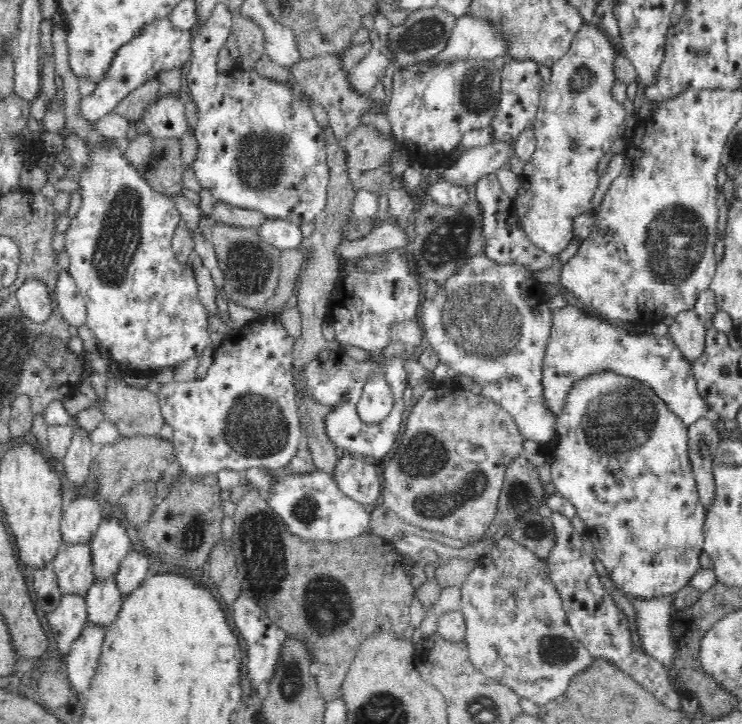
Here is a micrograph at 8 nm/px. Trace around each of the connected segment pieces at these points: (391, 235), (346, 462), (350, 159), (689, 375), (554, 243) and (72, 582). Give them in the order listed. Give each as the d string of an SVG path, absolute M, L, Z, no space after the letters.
M387 194L378 196L377 222L372 230L360 238L347 239L336 246L336 256L341 259L356 259L360 256L383 253L397 248L408 249L410 243L405 228L394 227L388 216Z
M340 453L332 470L332 478L336 481L338 489L359 505L372 508L383 498L383 485L380 484L378 472L363 458Z
M361 123L340 143L353 178L384 166L397 145L392 136L380 135L371 124Z
M566 305L554 309L542 366L543 408L557 418L570 389L586 377L598 373L616 373L619 377L632 378L648 385L666 408L682 419L682 424L686 426L696 422L700 416L721 423L718 415L706 408L706 402L702 401L696 389L691 363L669 335L659 336L649 331L629 332L612 325L609 320L595 317L584 308Z
M584 22L572 38L567 54L550 67L551 78L541 91L539 107L530 128L537 142L534 155L524 166L523 188L513 201L521 227L536 247L554 257L566 249L573 237L574 217L590 210L590 200L598 186L598 164L618 139L618 128L626 120L624 105L611 94L615 82L613 63L616 52L602 29Z
M89 544L62 546L50 566L60 596L85 597L96 581Z

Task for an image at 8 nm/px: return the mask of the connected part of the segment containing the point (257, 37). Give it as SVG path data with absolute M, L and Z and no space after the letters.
M239 13L232 16L231 32L240 48L242 62L239 69L255 72L256 62L265 54L263 31L253 23L252 18Z

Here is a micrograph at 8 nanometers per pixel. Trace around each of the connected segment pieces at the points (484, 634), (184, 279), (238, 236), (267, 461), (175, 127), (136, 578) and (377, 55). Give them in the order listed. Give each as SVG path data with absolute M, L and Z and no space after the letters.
M514 540L498 541L460 590L467 660L520 698L546 705L564 694L572 678L593 664L595 659L568 626L558 591L548 581L544 560Z
M108 143L106 146L95 145L93 148L96 148L96 150L89 154L90 159L92 159L90 170L82 172L77 180L80 186L79 194L81 195L79 211L76 217L70 220L70 227L64 233L64 238L65 251L70 260L69 273L77 283L80 294L84 297L87 309L85 324L94 332L96 340L98 340L97 351L112 362L113 365L116 365L121 372L131 377L139 372L144 372L144 370L174 367L176 363L182 362L182 360L200 356L202 350L211 343L208 332L207 311L198 296L197 282L192 268L178 262L174 251L171 249L174 231L182 222L178 209L174 205L174 200L169 194L163 195L156 192L142 179L142 175L123 158L123 147L109 145Z
M220 221L213 222L208 238L215 249L219 267L224 272L224 298L254 311L274 298L281 271L279 249L260 239L256 228L244 229Z
M262 317L225 334L214 350L214 361L203 379L177 384L165 383L157 392L159 416L172 426L170 439L181 474L198 482L206 476L214 477L218 470L278 470L288 466L296 454L301 438L297 394L293 374L293 346L295 338L288 334L278 317Z
M176 96L157 100L150 104L144 111L141 120L148 126L148 134L154 139L174 138L180 140L182 136L188 132L186 117L184 116L184 103Z
M130 550L128 556L122 560L118 574L114 575L116 587L120 591L120 597L124 598L141 585L141 582L151 574L150 565L153 560L144 552Z
M373 48L347 73L347 82L351 90L361 98L368 97L368 92L386 75L389 61L382 52Z

